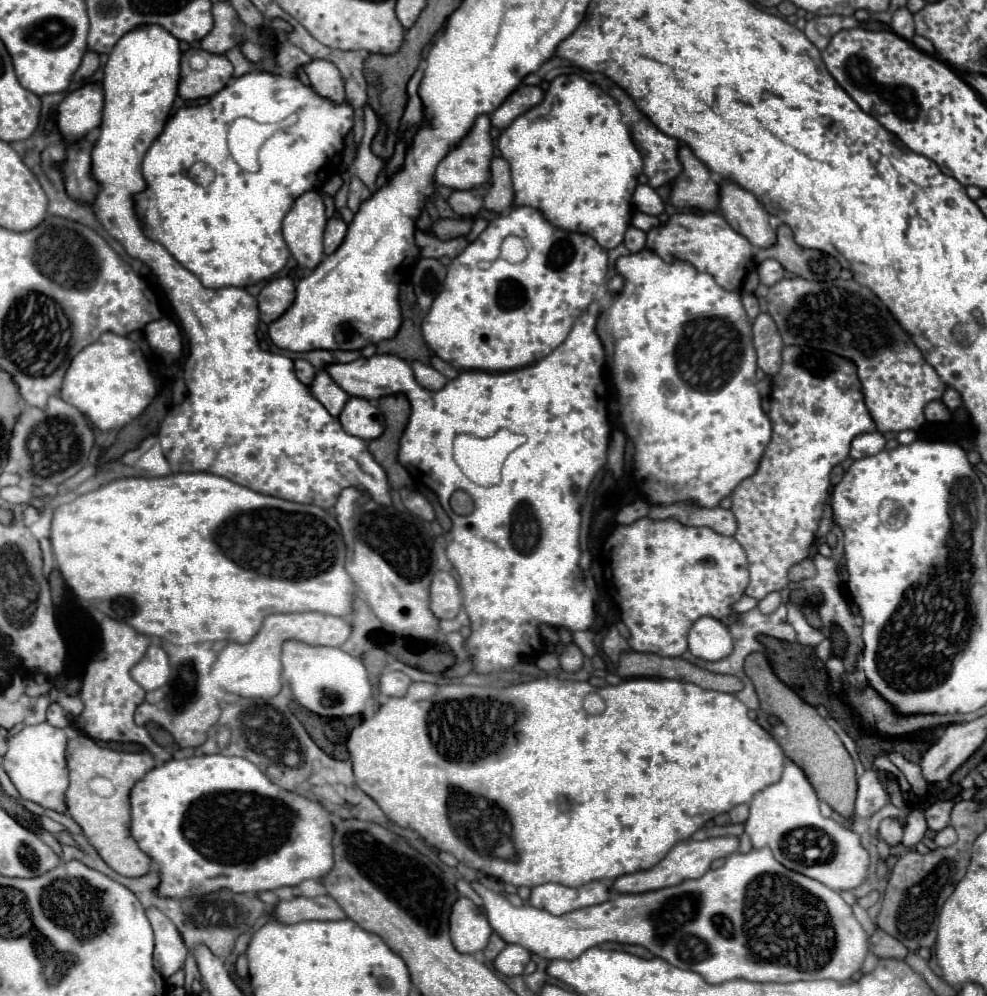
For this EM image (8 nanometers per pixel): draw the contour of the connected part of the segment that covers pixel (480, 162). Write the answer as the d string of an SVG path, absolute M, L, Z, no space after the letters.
M480 115L476 119L472 131L438 165L436 183L444 185L444 187L450 187L450 189L456 189L456 191L468 191L468 189L484 185L486 181L490 181L492 153L494 153L494 143L492 143L492 137L490 137L490 117L488 115Z

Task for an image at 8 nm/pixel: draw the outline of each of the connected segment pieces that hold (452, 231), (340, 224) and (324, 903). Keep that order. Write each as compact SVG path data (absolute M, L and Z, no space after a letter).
M440 219L434 223L432 231L438 239L466 237L472 229L472 219Z
M332 217L326 225L326 233L324 233L324 253L330 255L338 249L338 245L344 241L344 235L346 235L346 229L348 225L342 221L342 219L336 219Z
M320 895L312 899L296 897L292 901L280 901L274 907L274 915L282 923L300 923L308 919L338 921L346 917L346 913L340 909L340 905L330 895Z

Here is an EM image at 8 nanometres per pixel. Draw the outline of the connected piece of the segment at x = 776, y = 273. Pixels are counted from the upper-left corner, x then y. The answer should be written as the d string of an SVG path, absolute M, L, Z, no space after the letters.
M766 259L766 261L762 261L758 265L758 275L760 275L760 283L770 287L770 285L778 283L784 277L784 269L782 269L782 265L778 261Z

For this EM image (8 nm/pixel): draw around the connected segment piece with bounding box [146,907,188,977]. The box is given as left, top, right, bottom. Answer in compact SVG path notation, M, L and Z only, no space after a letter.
M148 907L146 917L152 923L154 937L156 937L154 967L162 977L174 975L178 969L184 967L184 959L188 955L188 949L176 929L176 925L160 909Z

